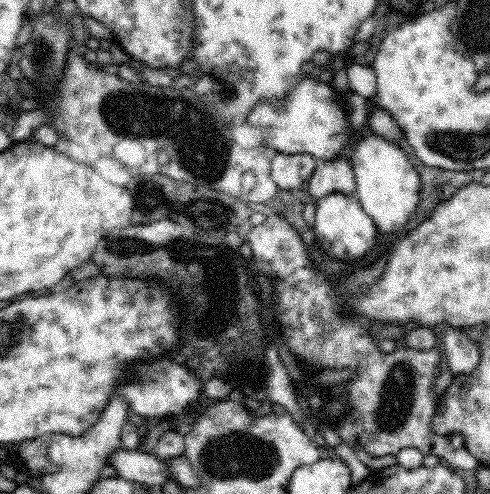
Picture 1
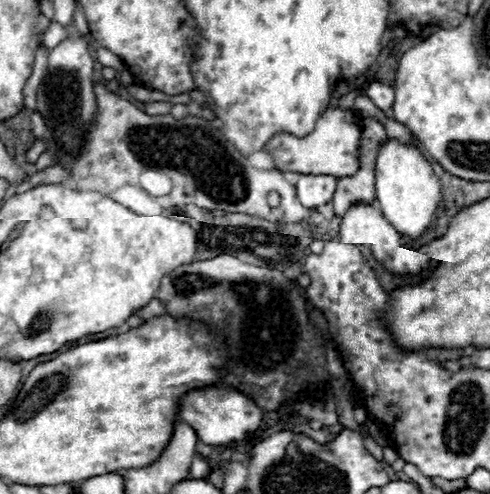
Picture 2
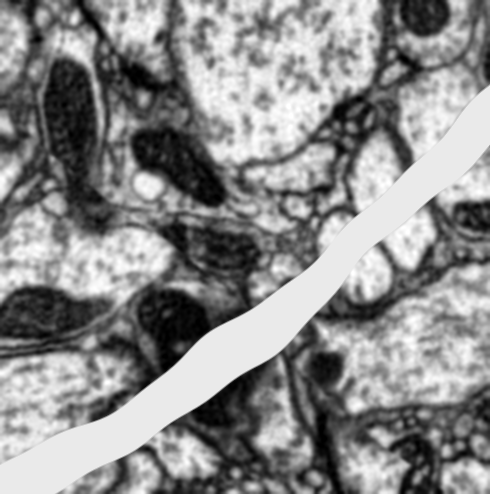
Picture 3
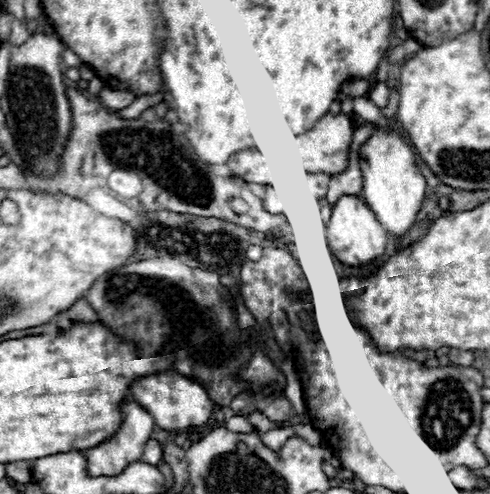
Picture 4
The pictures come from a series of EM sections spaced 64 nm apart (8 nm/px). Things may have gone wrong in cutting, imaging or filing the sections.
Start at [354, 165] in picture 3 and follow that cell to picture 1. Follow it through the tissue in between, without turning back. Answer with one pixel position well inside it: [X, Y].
[388, 188]

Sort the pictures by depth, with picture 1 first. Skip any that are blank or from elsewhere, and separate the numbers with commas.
1, 2, 4, 3

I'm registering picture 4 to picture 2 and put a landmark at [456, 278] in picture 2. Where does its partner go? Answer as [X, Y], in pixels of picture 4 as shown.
[436, 275]

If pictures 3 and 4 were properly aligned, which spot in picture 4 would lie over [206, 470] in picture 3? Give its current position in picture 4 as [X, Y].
[191, 413]

